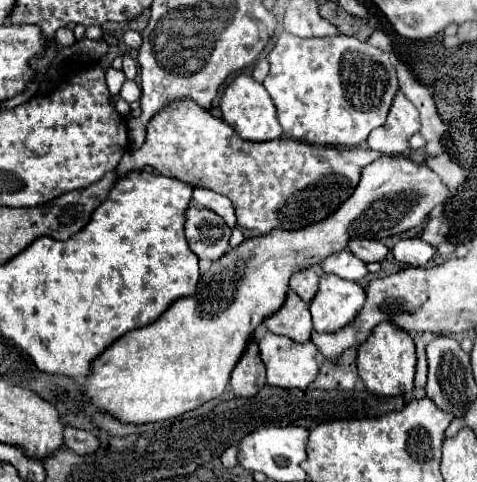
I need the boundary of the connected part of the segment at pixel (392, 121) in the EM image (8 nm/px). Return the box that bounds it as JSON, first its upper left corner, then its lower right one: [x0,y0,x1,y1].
[367,92,421,154]

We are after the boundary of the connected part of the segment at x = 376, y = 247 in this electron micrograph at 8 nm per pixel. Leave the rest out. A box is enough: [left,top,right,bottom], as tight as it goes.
[347,238,387,264]

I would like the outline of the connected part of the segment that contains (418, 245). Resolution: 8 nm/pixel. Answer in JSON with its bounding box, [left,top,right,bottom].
[393,238,435,266]

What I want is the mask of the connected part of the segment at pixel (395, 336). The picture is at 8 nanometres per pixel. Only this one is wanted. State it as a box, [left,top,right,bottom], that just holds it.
[357,322,415,396]

